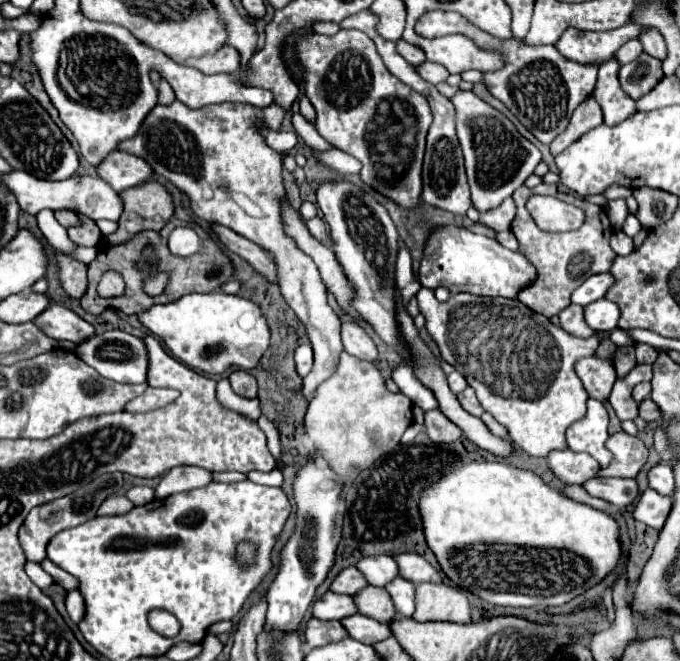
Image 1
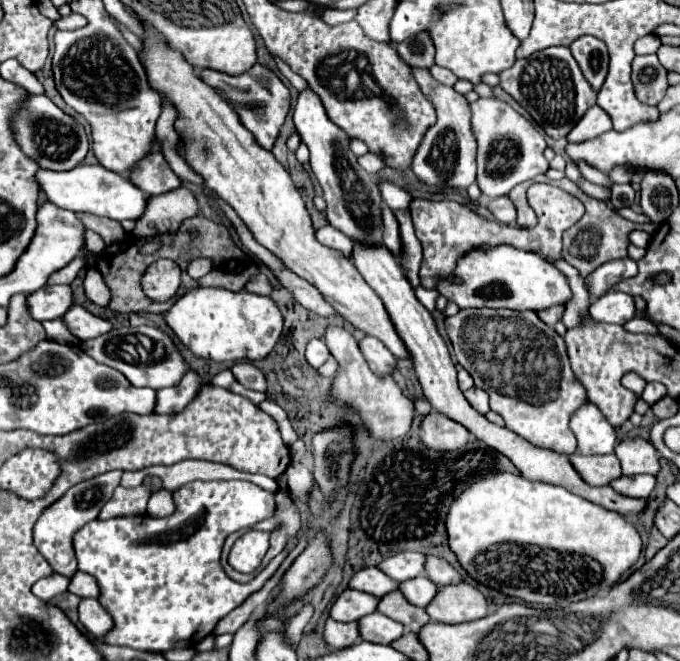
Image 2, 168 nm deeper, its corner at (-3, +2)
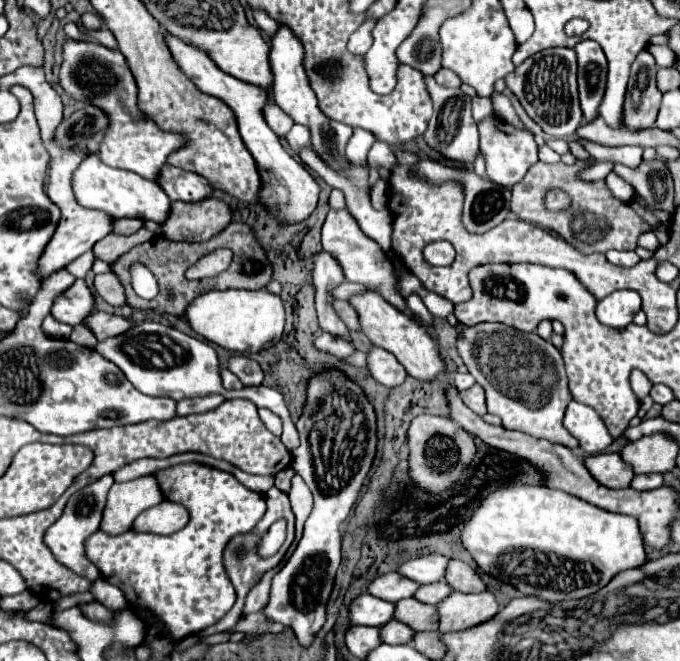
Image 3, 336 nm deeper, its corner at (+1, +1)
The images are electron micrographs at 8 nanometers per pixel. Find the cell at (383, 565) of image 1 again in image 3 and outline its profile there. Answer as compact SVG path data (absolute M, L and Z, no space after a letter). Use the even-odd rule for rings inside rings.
M430 554L430 556L408 560L406 564L398 566L396 572L410 580L418 580L418 584L432 584L438 580L444 580L446 564L448 564L448 558Z

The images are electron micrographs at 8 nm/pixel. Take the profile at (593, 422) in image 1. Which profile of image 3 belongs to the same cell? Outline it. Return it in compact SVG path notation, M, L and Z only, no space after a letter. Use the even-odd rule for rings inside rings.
M572 400L568 404L566 416L564 416L564 426L580 442L580 448L586 454L604 452L614 440L610 436L610 432L606 430L602 418L598 416L598 412L576 400Z

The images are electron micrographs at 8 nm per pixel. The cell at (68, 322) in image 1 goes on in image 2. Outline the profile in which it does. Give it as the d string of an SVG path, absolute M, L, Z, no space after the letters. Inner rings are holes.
M74 305L74 307L64 315L64 321L68 323L70 331L72 331L80 341L100 337L100 335L104 335L104 333L108 333L108 331L112 329L112 323L110 323L110 321L92 315L92 313L86 311L82 305Z

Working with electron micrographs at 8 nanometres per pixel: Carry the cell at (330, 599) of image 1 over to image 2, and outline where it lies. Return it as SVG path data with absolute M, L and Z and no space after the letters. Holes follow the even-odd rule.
M346 589L336 599L330 617L336 621L360 621L364 615L374 613L376 607L378 607L378 597L356 589Z

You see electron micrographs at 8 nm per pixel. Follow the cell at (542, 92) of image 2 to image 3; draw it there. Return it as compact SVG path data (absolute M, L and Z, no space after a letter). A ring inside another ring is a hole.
M548 48L524 60L506 78L506 88L516 94L526 114L552 138L566 138L582 124L576 84L576 52L570 48Z

